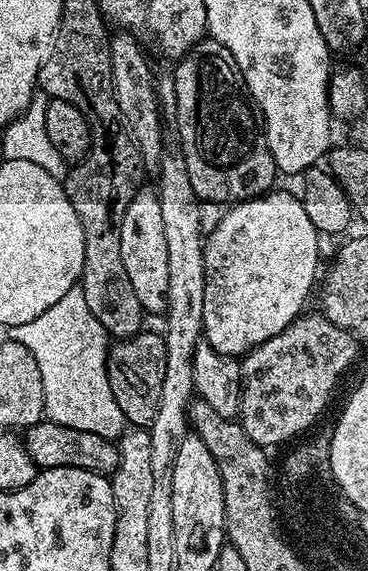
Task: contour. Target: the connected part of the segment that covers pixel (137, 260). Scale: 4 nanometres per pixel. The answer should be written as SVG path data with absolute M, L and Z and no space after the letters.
M140 187L129 199L125 207L125 219L121 219L121 263L125 263L125 272L129 274L129 283L137 294L137 303L141 303L144 314L166 314L169 295L169 251L165 244L165 223L161 219L159 194L154 188Z

